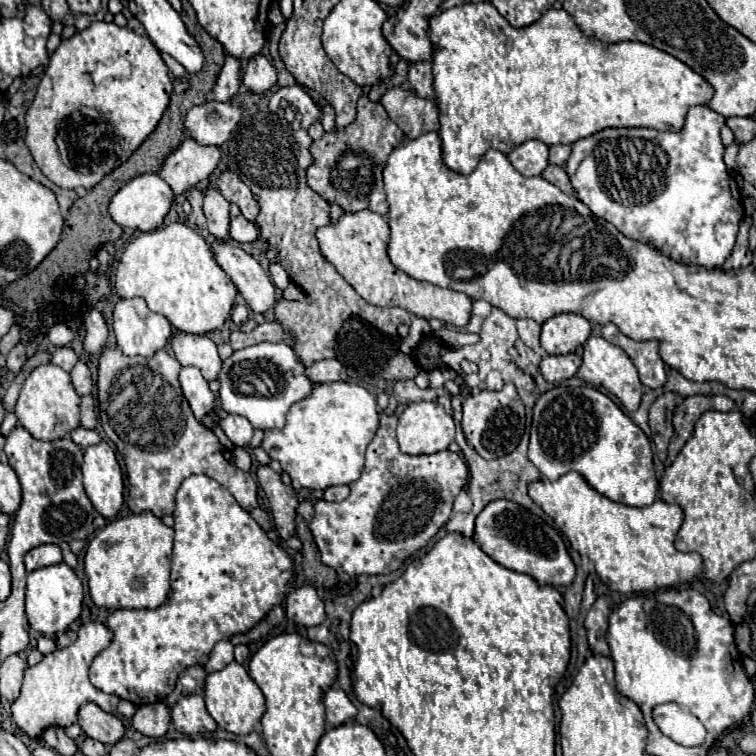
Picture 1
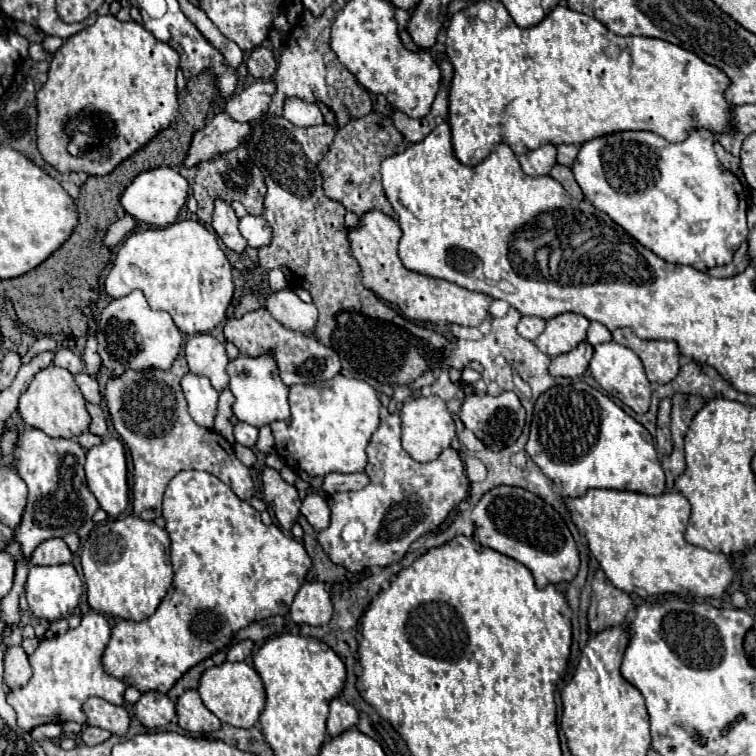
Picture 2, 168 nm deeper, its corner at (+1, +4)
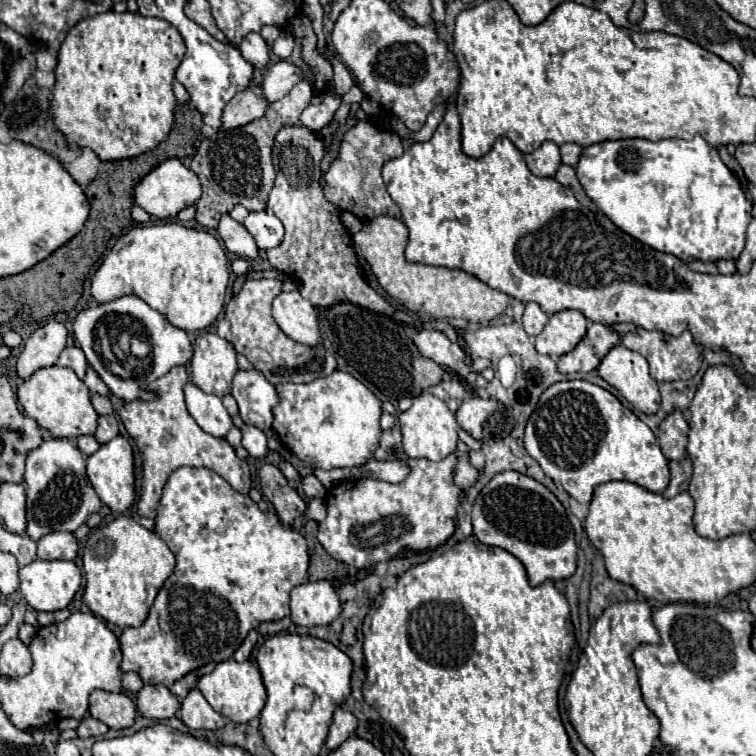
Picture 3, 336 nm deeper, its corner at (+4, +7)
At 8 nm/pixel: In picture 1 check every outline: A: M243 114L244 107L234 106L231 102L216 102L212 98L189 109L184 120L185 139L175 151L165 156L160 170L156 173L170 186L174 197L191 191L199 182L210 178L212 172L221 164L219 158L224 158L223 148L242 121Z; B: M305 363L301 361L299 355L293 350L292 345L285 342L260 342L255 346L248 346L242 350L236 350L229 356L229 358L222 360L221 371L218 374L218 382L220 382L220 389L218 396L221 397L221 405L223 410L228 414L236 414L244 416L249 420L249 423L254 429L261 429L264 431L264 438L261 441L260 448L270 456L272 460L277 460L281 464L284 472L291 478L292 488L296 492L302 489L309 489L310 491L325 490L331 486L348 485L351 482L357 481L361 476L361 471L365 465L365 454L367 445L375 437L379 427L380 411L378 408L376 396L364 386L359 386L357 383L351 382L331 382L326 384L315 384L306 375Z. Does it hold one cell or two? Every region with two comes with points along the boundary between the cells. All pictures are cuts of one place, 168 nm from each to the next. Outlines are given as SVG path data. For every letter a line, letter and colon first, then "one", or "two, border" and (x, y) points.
A: two, border (185, 137), (194, 139), (200, 144), (211, 144), (222, 149)
B: two, border (316, 384), (306, 396), (297, 401), (286, 412), (285, 423), (281, 427), (263, 430)

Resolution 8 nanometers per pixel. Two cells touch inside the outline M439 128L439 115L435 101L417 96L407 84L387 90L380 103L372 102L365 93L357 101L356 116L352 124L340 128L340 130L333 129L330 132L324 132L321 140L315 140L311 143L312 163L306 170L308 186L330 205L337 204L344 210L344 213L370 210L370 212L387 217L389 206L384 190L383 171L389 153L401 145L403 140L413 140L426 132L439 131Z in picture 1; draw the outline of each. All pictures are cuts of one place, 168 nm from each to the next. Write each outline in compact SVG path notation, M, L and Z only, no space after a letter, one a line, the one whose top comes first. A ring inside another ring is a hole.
M407 84L387 90L380 104L389 118L401 128L405 140L419 138L426 132L439 131L439 115L435 101L417 96Z
M368 95L359 97L356 116L352 124L324 132L321 140L311 143L312 163L307 167L308 186L330 205L337 204L344 213L370 210L387 217L389 206L384 190L383 171L389 153L402 144L405 134L389 118L380 103L369 100Z

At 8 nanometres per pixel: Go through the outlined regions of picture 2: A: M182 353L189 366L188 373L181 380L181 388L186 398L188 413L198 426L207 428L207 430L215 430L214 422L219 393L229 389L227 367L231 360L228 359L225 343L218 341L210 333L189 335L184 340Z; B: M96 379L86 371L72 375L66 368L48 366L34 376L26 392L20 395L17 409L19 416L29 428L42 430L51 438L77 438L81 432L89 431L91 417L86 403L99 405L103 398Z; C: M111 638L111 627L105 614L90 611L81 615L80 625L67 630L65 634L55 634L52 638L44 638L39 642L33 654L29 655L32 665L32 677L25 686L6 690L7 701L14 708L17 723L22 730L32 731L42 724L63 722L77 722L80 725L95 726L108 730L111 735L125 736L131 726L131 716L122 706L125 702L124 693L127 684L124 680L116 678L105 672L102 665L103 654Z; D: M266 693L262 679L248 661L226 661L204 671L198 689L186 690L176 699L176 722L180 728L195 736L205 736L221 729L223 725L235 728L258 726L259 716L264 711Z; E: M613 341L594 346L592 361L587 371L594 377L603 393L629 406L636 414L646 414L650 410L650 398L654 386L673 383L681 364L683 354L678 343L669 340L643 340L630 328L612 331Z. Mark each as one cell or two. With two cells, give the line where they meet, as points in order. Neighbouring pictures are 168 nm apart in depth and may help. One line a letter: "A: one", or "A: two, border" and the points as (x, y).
A: two, border (189, 371), (205, 376), (219, 392)
B: two, border (75, 375), (74, 379), (86, 402)
C: two, border (121, 705), (101, 697), (88, 697), (82, 705), (82, 710), (86, 716), (86, 723)
D: two, border (197, 689), (196, 691), (201, 701), (223, 724)
E: two, border (613, 341), (629, 347), (637, 355), (647, 380), (653, 386)

